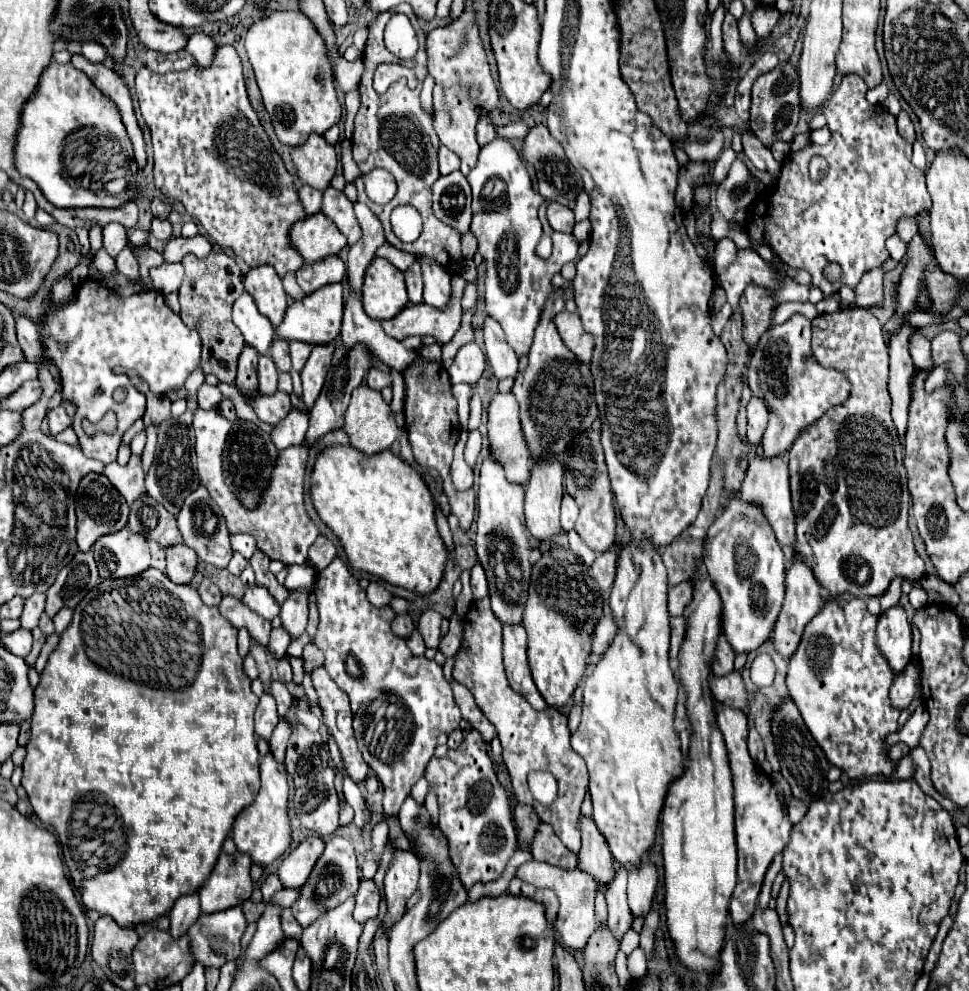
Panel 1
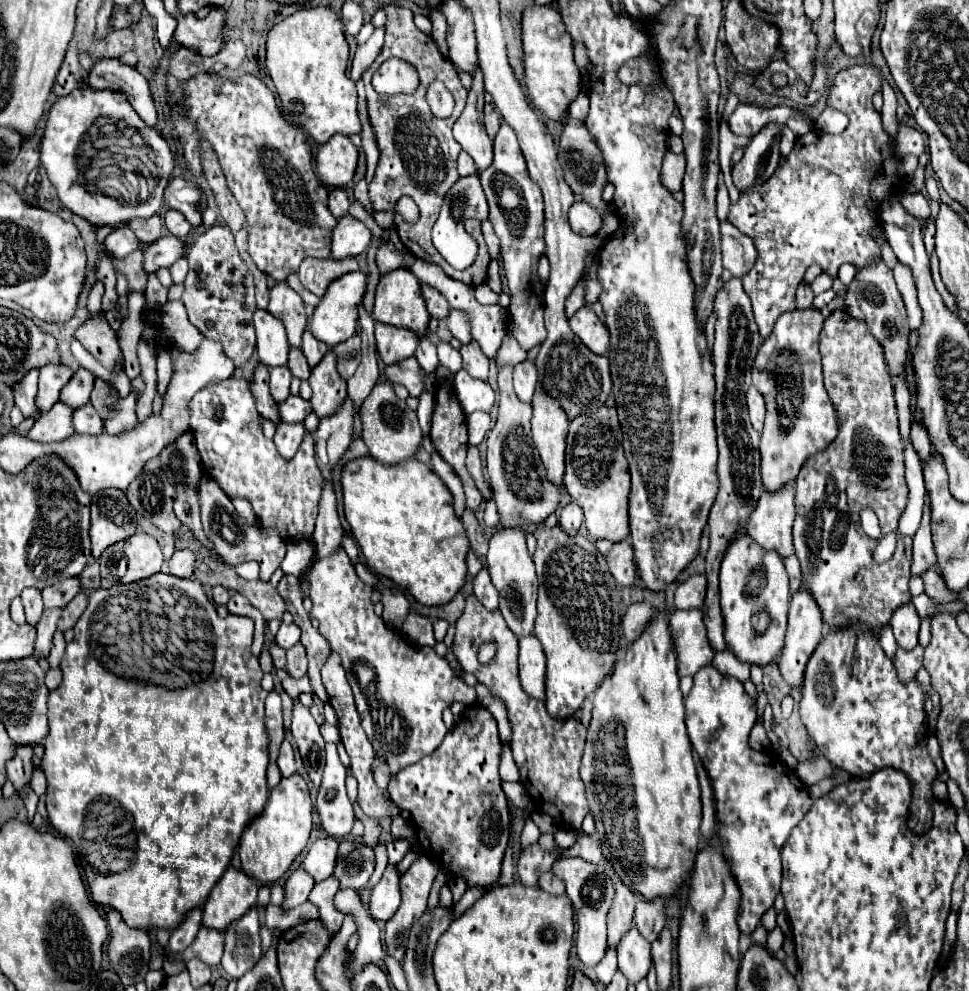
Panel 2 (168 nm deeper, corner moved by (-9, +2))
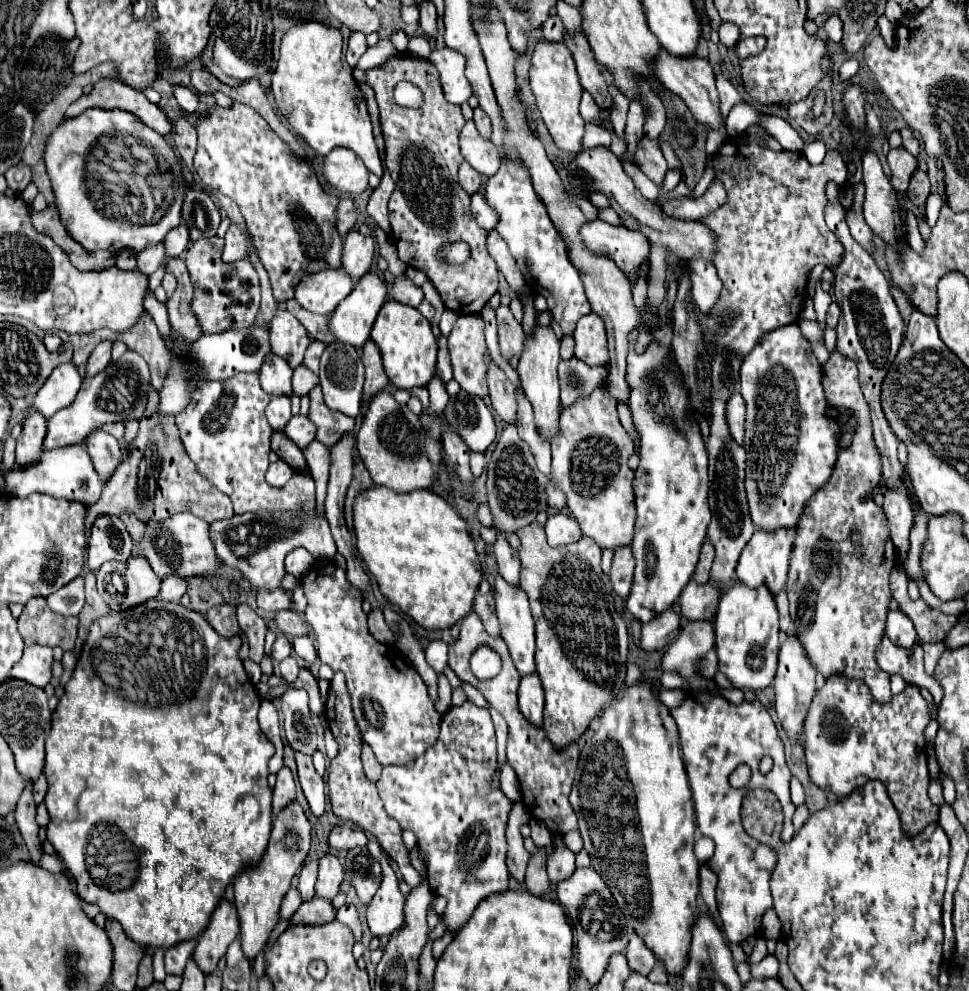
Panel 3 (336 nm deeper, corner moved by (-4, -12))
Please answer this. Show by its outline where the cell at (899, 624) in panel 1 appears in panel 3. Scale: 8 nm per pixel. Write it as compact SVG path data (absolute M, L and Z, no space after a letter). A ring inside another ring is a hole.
M891 612L887 614L887 628L885 628L887 638L895 644L895 646L903 646L903 648L911 648L917 642L917 634L913 628L913 622L907 618L907 614L903 612Z

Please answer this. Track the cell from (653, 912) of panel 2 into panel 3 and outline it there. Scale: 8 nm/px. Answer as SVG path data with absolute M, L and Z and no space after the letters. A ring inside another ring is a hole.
M631 934L629 936L629 946L627 946L627 960L629 960L629 966L631 970L635 972L641 972L641 974L649 974L657 962L655 954L645 946L643 938L637 936L637 934Z

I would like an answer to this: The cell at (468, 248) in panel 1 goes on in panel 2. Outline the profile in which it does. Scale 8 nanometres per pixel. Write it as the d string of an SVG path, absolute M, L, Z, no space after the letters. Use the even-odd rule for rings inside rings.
M484 220L482 222L482 232L484 232L484 238L486 238L486 244L488 244L488 252L492 258L500 258L500 240L490 224L490 220Z

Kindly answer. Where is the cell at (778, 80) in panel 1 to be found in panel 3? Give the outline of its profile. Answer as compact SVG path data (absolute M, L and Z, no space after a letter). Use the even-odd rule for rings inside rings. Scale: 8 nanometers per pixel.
M751 36L751 38L741 38L733 46L733 50L735 50L737 58L743 60L743 58L749 58L749 56L755 56L755 54L763 52L765 44L767 44L767 38L763 38L763 36Z

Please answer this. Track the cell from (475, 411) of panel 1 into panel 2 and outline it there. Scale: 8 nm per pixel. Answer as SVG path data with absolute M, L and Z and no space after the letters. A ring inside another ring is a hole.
M474 412L474 414L468 414L466 416L466 428L468 428L468 442L478 446L484 436L486 436L486 430L490 426L490 416L486 412Z

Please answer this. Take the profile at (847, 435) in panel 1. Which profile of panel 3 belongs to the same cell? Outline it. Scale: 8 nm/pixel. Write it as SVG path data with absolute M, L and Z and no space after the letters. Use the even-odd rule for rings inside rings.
M835 348L823 364L821 384L827 404L843 408L857 418L857 430L851 444L839 452L829 482L813 494L801 512L787 580L789 610L795 622L795 634L803 642L813 666L825 678L831 674L861 678L873 698L887 704L893 694L889 690L889 676L877 664L877 648L883 640L889 602L893 600L889 576L897 564L897 552L891 540L889 520L875 502L875 492L883 476L881 454L873 438L871 412L859 386L855 360ZM853 528L861 534L865 562L857 560L849 542Z

